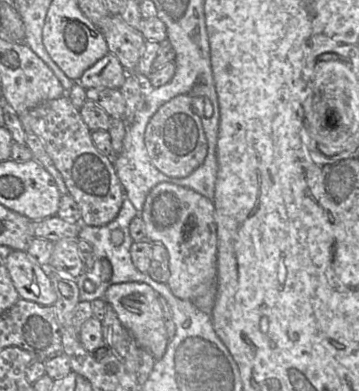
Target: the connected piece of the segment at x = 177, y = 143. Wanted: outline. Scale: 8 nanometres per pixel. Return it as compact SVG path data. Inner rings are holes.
M189 94L176 96L156 111L147 124L144 140L153 165L171 177L189 176L208 154L202 118L193 110L193 97Z

